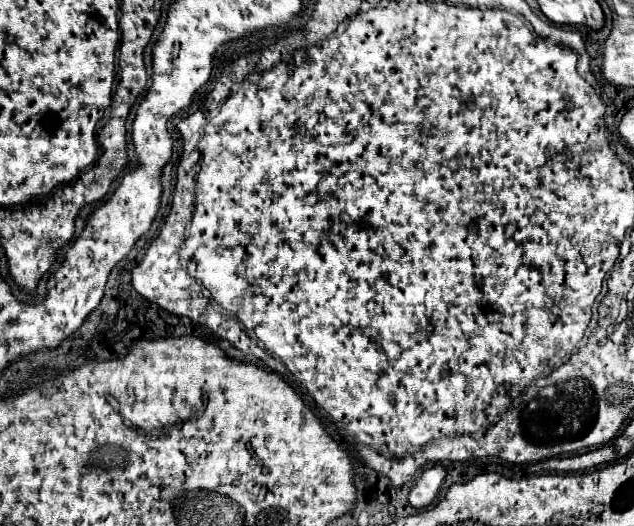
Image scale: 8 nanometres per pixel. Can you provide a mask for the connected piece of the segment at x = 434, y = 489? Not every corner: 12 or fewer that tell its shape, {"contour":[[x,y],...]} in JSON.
{"contour":[[439,464],[427,468],[409,492],[413,508],[427,508],[447,472]]}

